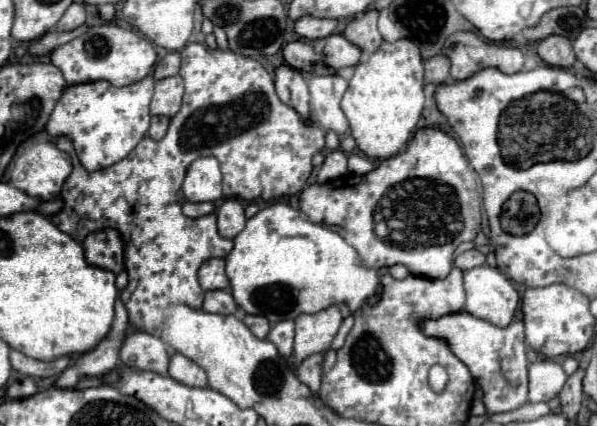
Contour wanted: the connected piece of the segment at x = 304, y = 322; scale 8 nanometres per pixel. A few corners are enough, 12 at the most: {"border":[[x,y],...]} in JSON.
{"border":[[331,305],[295,319],[293,355],[329,349],[341,313]]}

